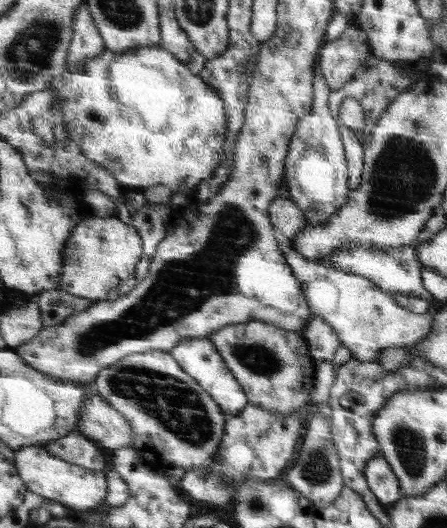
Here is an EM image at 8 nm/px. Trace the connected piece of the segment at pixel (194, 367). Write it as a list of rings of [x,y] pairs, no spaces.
[[[194,338],[181,342],[174,350],[168,352],[175,357],[179,364],[189,376],[200,384],[200,387],[211,396],[225,415],[239,414],[241,410],[249,405],[247,393],[240,387],[239,381],[233,376],[232,370],[225,364],[225,359],[220,355],[216,345],[208,338]]]

